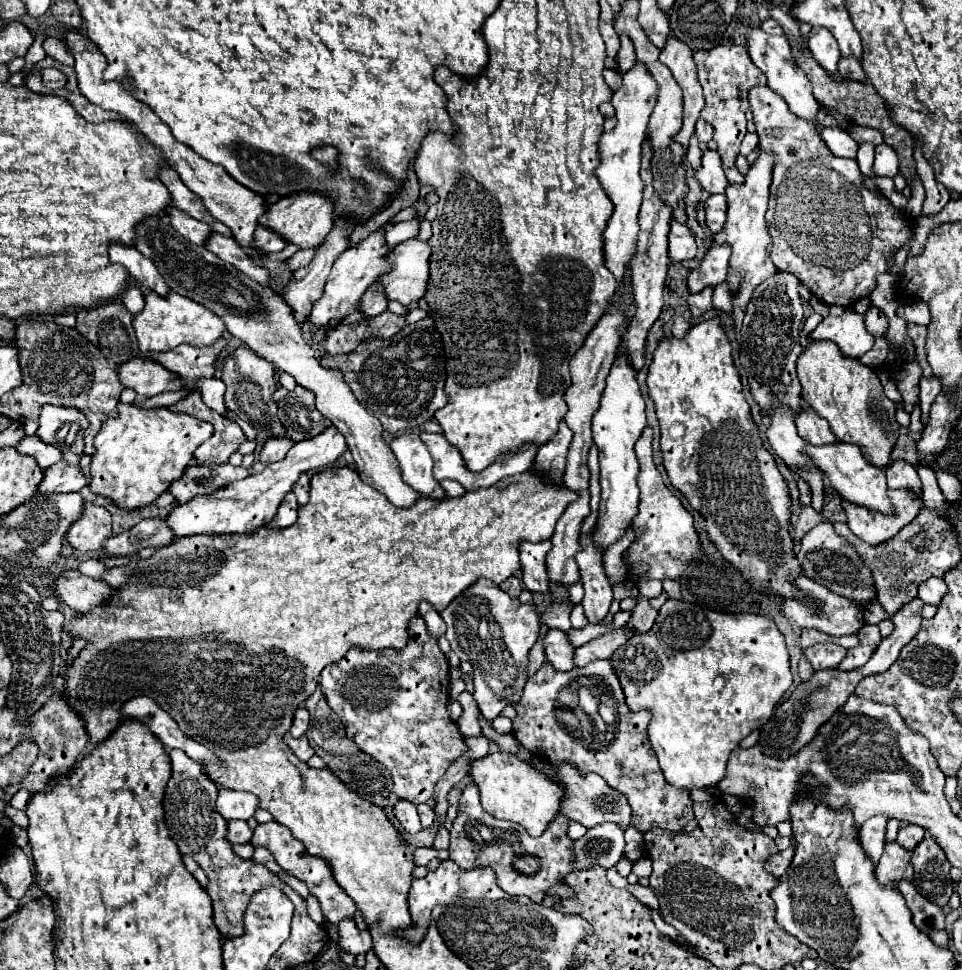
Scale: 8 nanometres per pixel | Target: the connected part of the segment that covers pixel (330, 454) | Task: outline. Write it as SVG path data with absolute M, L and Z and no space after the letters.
M329 427L313 439L295 443L283 461L277 461L275 465L265 467L261 473L249 475L241 481L233 481L227 487L213 491L211 495L199 495L199 497L189 499L183 505L173 507L165 517L167 527L173 531L175 537L189 537L197 533L209 533L209 535L251 533L253 529L265 525L269 519L275 517L281 499L291 491L293 483L299 479L303 471L327 467L343 451L347 451L345 437L335 427Z

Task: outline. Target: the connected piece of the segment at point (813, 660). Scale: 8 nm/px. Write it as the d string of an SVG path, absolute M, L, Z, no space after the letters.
M817 643L817 645L805 649L805 657L815 671L837 669L845 655L847 655L847 649L841 645L835 645L835 643Z

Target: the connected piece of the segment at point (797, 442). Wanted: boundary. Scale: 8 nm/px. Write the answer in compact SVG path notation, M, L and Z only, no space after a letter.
M779 413L779 417L771 417L771 425L767 429L767 439L775 455L779 455L787 467L791 467L793 475L797 475L799 469L817 469L811 455L807 455L805 441L797 435L795 421L787 417L787 413Z

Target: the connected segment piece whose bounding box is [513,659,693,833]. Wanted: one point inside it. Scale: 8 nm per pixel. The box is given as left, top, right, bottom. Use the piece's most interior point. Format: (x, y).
(554, 722)

